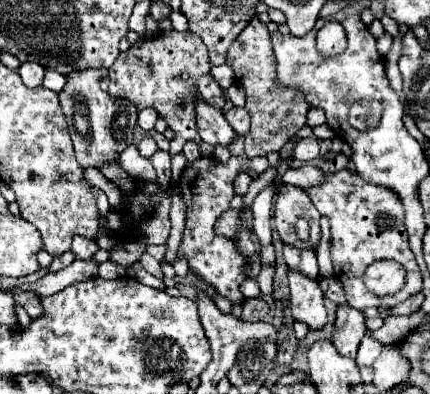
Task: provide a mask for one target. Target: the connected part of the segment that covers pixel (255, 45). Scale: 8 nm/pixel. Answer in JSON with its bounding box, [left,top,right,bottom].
[226,17,310,157]

